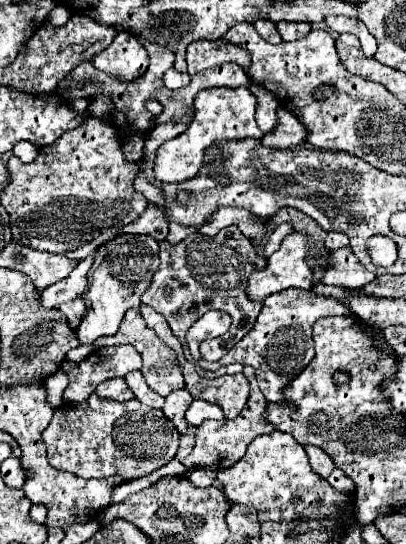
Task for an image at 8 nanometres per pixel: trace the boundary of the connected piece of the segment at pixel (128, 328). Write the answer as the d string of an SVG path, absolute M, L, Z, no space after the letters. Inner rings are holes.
M131 308L125 316L123 316L123 322L117 330L115 336L101 336L99 340L95 340L95 346L101 348L101 346L111 346L111 344L131 344L135 346L135 350L141 354L143 358L143 376L145 376L145 382L161 396L167 396L169 392L177 390L177 388L185 388L185 382L183 382L183 374L181 374L181 368L179 368L179 362L177 362L177 356L175 352L171 352L171 348L167 348L163 344L163 340L155 334L155 330L147 328L143 316L139 310Z

